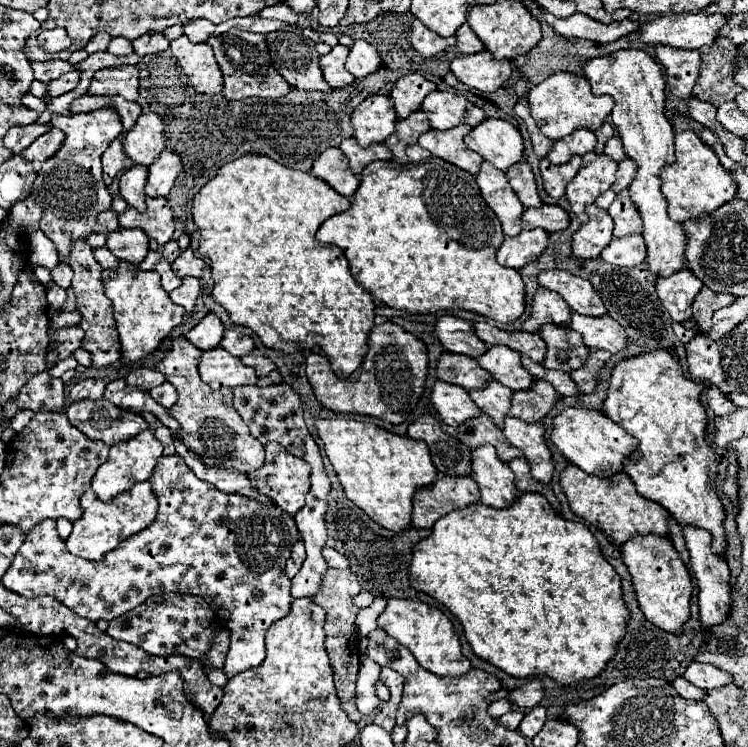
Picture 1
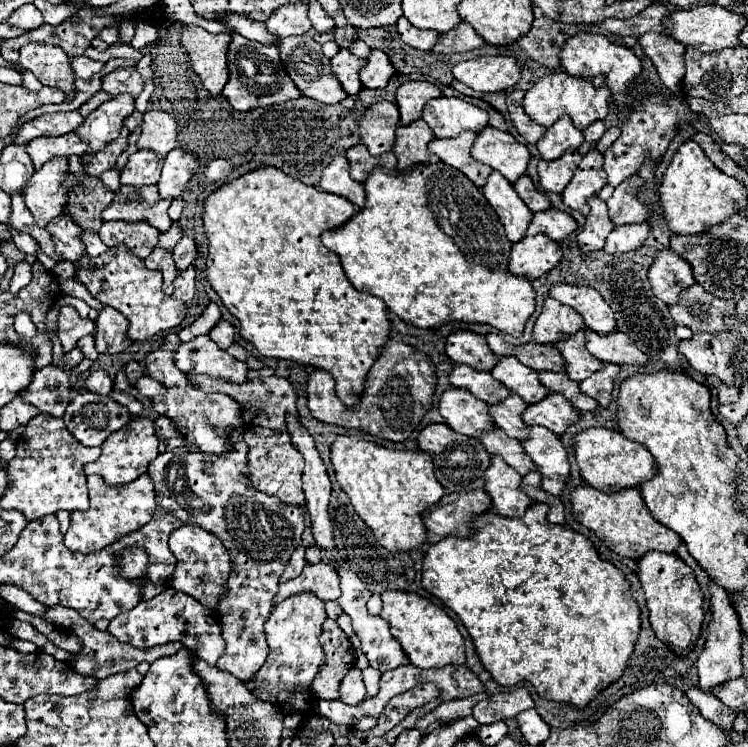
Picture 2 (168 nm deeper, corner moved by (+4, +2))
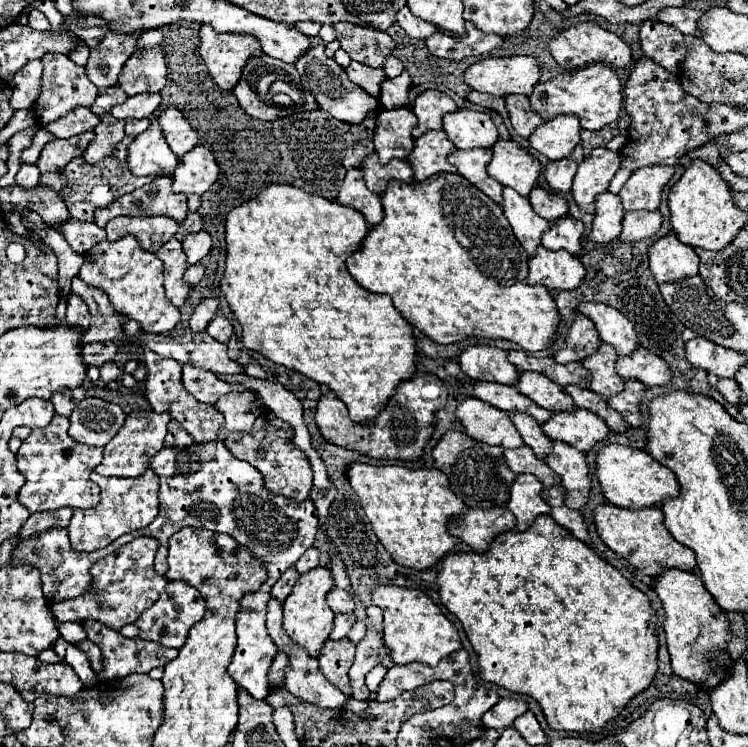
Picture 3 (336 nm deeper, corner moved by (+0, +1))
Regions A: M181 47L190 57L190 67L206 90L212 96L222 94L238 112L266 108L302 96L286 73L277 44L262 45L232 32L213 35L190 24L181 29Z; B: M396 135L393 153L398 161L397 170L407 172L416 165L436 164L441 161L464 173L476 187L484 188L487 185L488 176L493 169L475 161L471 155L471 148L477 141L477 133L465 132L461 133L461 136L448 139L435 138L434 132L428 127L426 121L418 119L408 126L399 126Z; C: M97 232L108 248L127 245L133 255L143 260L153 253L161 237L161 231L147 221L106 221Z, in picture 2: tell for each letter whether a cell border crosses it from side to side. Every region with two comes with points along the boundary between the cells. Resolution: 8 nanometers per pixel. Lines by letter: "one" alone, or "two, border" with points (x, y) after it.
A: two, border (232, 33), (226, 51), (228, 78), (221, 93)
B: two, border (435, 138), (427, 145), (427, 148), (440, 160)
C: one

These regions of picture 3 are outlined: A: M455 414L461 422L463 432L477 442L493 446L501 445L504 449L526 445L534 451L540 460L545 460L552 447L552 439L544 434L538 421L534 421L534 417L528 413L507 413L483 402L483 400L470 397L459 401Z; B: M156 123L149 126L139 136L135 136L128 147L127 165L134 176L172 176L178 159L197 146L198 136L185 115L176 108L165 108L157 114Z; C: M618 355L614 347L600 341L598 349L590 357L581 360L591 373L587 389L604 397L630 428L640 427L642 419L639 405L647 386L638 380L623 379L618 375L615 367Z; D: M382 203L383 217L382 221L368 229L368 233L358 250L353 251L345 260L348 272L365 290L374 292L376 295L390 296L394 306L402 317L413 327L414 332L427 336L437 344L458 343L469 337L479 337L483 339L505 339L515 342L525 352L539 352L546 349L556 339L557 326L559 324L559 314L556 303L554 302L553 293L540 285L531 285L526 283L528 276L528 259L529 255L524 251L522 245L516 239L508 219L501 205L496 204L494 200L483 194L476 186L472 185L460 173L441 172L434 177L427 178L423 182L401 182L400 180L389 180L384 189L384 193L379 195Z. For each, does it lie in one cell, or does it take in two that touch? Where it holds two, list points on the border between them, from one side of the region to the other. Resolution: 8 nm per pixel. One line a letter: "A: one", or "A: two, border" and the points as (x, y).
A: two, border (508, 413), (507, 416), (511, 424), (518, 432), (524, 444)
B: two, border (158, 122), (167, 146), (178, 158)
C: two, border (625, 379), (623, 388), (606, 399)
D: one

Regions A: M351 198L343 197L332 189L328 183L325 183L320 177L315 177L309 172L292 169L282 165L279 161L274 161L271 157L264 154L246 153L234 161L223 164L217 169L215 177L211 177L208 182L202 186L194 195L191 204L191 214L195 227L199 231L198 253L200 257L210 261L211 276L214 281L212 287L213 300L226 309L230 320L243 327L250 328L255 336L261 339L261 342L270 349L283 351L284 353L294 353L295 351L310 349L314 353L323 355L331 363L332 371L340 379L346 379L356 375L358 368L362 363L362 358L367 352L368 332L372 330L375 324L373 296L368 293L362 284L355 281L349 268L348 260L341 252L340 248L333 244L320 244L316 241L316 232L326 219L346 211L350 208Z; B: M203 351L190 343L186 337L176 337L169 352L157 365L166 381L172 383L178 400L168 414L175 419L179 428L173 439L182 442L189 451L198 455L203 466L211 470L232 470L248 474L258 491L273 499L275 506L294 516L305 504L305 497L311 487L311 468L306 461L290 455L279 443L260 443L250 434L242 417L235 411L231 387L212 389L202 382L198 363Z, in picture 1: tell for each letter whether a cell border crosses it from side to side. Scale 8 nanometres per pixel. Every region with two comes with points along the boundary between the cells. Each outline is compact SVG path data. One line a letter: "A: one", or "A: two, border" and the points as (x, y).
A: one
B: two, border (264, 444), (264, 461), (262, 466), (248, 474)

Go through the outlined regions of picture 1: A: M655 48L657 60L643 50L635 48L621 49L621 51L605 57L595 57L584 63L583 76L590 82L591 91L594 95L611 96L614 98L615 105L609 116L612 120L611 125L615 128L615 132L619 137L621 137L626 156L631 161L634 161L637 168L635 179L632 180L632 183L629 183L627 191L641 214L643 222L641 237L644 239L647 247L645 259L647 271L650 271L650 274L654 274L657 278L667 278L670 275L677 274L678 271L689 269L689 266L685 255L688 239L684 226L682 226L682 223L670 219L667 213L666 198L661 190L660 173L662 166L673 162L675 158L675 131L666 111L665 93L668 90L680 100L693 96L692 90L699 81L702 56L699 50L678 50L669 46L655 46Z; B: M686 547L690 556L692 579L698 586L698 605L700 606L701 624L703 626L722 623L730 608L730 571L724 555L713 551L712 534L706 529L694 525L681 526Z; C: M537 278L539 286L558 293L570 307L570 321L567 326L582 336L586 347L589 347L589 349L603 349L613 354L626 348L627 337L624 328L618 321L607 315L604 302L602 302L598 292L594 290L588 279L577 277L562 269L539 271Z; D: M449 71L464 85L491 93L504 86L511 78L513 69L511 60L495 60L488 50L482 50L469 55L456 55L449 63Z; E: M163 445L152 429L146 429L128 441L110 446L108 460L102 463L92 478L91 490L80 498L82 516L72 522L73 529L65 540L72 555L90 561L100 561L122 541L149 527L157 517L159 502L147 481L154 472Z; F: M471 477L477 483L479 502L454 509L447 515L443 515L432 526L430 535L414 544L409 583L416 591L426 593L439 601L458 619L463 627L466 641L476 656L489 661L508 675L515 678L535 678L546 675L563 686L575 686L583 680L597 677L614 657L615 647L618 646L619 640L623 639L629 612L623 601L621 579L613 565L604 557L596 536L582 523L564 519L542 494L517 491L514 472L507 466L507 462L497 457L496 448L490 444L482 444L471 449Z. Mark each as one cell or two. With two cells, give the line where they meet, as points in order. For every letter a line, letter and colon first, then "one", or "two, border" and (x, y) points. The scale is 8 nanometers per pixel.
A: two, border (657, 60), (664, 75), (666, 89)
B: one
C: two, border (571, 312), (580, 312), (593, 316), (606, 314)
D: one
E: two, border (146, 480), (142, 480), (123, 490), (109, 501), (101, 500), (90, 490)
F: two, border (519, 492), (517, 497), (508, 506), (503, 508), (496, 508), (489, 504), (478, 502)

